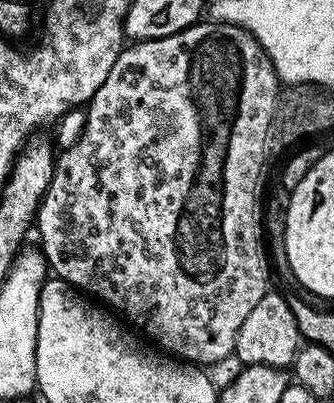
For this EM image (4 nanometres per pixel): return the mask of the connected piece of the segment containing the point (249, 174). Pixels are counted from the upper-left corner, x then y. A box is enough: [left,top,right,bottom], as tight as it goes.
[36,19,280,367]

